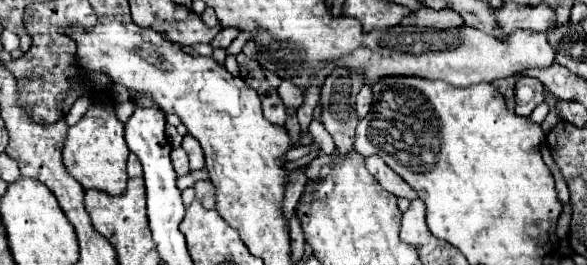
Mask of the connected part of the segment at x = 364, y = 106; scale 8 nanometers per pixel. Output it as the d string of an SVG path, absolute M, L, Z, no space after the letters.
M364 85L356 97L356 111L358 111L358 117L366 117L368 111L370 111L370 105L372 105L372 89L370 85Z

